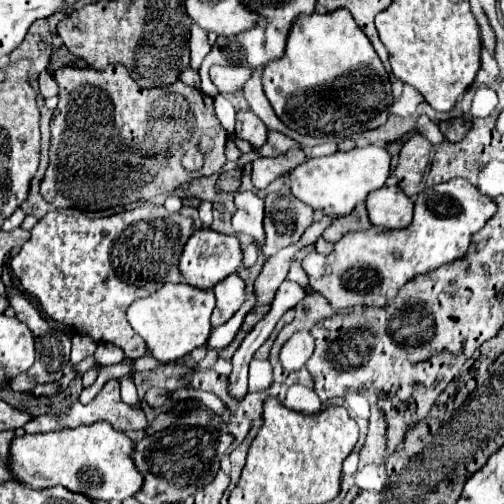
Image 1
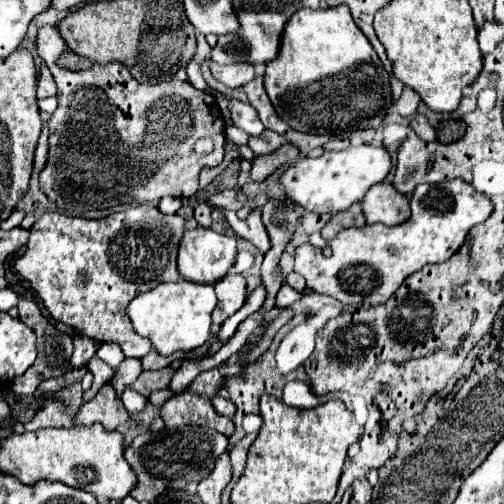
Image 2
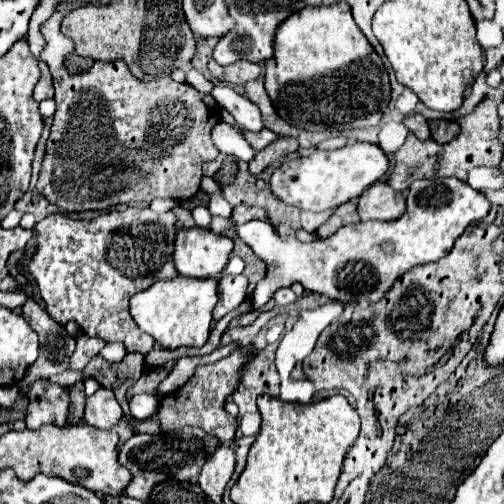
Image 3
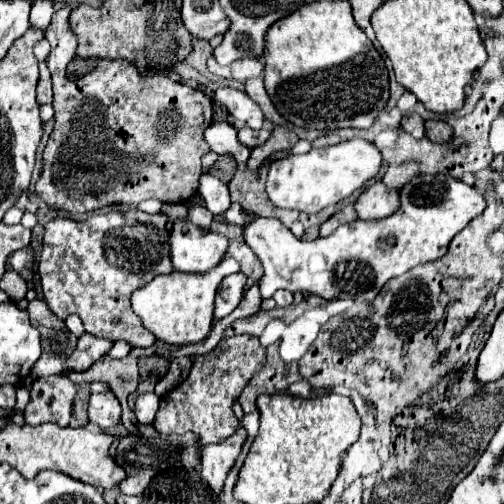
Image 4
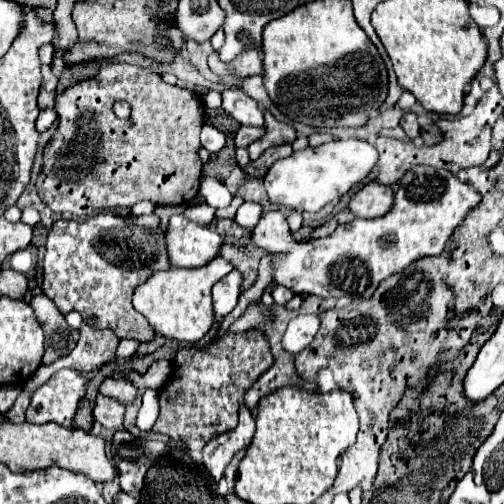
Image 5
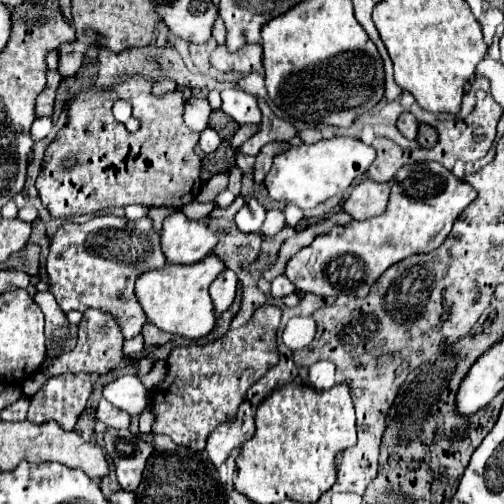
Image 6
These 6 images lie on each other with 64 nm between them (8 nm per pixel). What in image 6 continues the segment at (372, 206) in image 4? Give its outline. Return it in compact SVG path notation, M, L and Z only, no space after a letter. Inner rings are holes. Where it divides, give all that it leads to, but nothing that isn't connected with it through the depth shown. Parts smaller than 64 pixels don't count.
M364 180L352 188L342 208L354 220L366 220L366 218L382 214L386 210L388 198L390 198L390 184Z

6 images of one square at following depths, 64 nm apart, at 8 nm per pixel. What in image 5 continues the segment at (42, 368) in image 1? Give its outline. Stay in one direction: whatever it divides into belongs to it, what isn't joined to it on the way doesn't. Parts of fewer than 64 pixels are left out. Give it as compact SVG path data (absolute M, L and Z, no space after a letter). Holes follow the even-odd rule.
M38 294L32 298L32 308L44 328L44 334L48 338L46 342L46 354L42 358L44 364L52 364L60 356L66 356L72 352L72 348L78 342L78 330L70 328L64 320L64 314L48 300L48 296Z

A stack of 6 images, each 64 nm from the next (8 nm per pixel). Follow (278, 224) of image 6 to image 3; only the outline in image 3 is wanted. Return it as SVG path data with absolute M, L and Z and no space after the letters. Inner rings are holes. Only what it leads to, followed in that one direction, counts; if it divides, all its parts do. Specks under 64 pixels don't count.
M430 178L430 180L416 180L408 190L406 190L406 214L388 220L388 222L358 222L358 224L348 224L338 228L328 238L318 238L314 242L300 242L290 236L282 236L276 232L276 226L272 226L266 220L252 220L248 224L236 224L238 238L246 242L254 254L266 264L266 276L256 284L252 298L254 298L254 308L262 308L276 290L280 288L290 288L292 284L302 284L304 290L318 292L322 296L328 296L332 300L340 302L378 302L392 286L392 282L408 272L410 268L418 264L428 264L434 260L440 260L446 256L454 244L454 240L466 230L466 226L474 220L480 220L488 214L490 202L486 196L474 188L470 188L466 182L458 178Z

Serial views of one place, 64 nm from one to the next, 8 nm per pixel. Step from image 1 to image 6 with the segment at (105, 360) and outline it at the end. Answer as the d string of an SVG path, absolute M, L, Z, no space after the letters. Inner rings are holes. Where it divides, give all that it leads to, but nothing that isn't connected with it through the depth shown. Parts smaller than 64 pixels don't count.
M142 334L124 342L124 354L126 356L136 356L136 352L142 352L142 350L144 350L144 336Z

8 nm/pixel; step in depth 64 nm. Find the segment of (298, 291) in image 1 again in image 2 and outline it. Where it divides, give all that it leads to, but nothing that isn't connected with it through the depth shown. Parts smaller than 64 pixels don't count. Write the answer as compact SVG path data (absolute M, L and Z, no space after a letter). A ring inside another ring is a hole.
M284 284L280 290L278 290L278 296L276 296L276 306L280 306L280 308L288 308L288 306L292 306L296 300L300 300L300 292L296 292L296 290L292 290L288 284Z

